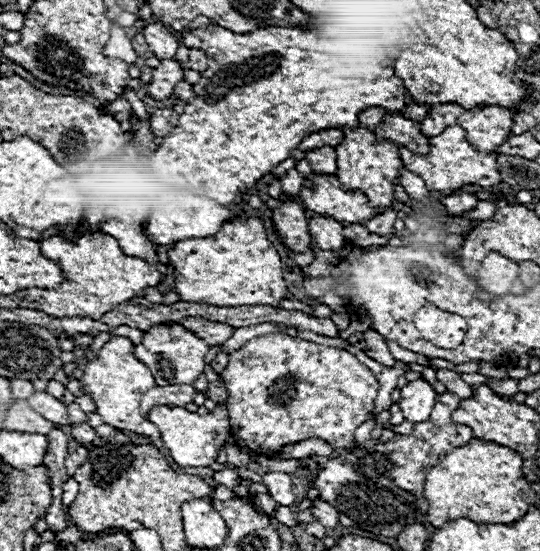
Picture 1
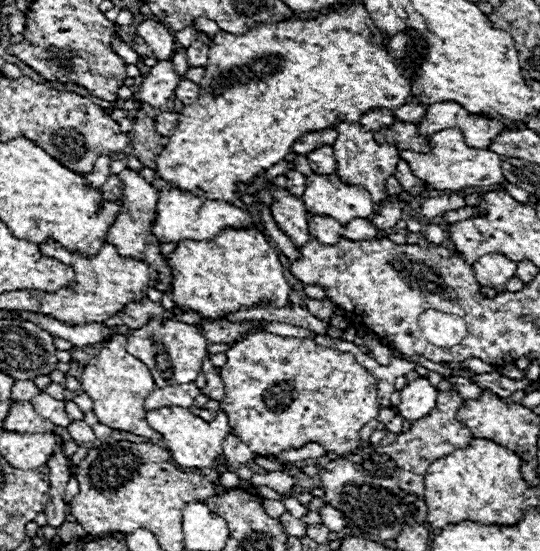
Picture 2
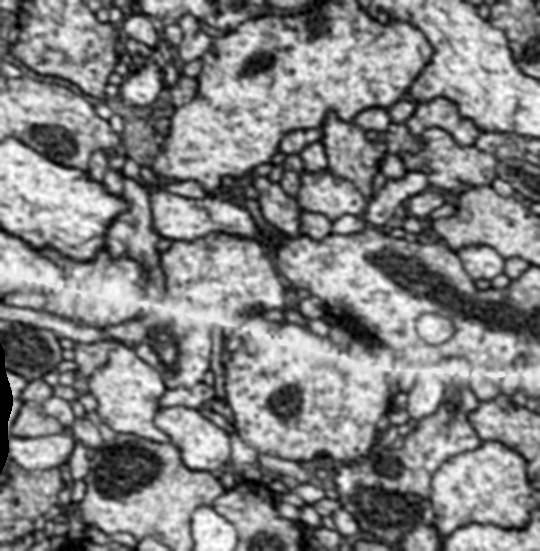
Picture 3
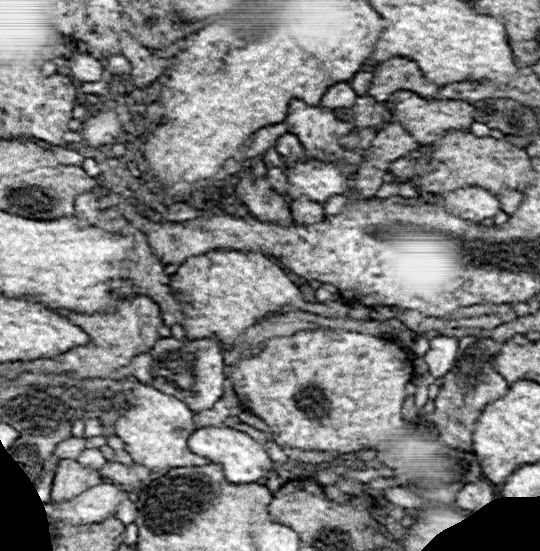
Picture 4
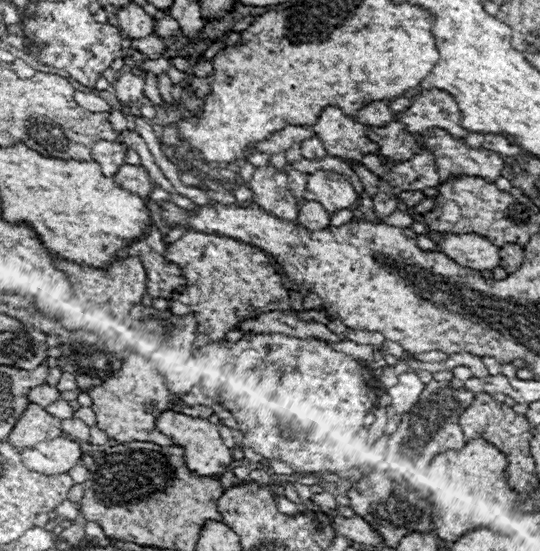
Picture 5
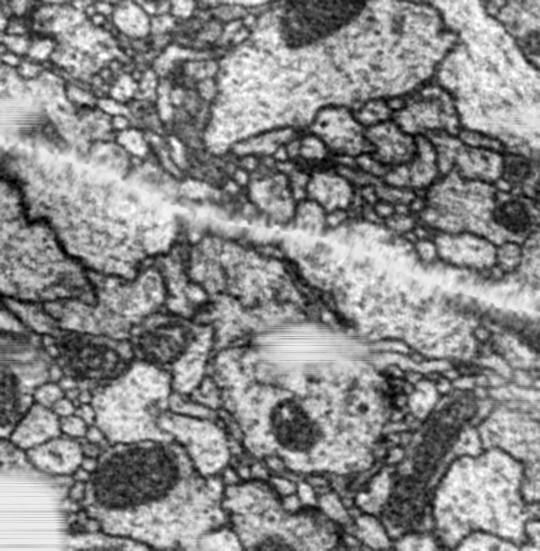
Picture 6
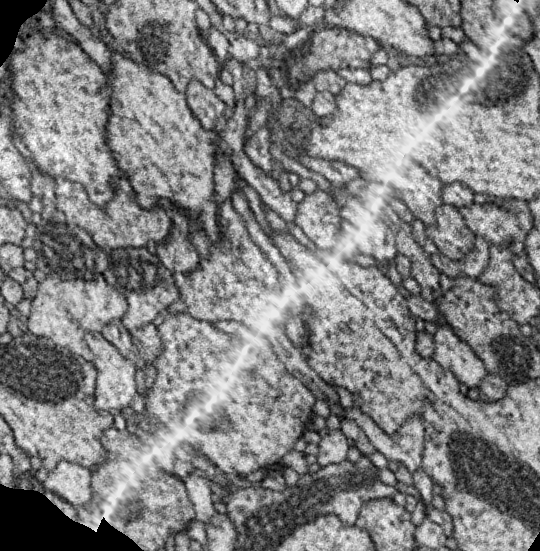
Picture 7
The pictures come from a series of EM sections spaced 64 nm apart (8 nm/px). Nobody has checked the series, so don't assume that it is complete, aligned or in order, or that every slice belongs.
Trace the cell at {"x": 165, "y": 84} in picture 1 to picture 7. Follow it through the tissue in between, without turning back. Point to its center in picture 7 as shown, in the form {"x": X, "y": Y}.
{"x": 243, "y": 49}

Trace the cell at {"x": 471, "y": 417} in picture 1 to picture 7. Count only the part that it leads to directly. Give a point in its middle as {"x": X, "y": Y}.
{"x": 390, "y": 527}

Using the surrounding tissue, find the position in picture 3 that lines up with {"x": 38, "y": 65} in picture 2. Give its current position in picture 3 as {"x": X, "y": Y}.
{"x": 30, "y": 64}

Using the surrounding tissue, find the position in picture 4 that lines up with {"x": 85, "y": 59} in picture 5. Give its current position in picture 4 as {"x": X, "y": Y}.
{"x": 44, "y": 116}

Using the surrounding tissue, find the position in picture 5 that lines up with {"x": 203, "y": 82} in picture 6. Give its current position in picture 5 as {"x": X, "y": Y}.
{"x": 204, "y": 82}

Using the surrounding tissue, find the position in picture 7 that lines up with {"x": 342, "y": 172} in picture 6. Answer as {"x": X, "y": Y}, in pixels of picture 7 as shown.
{"x": 396, "y": 229}

